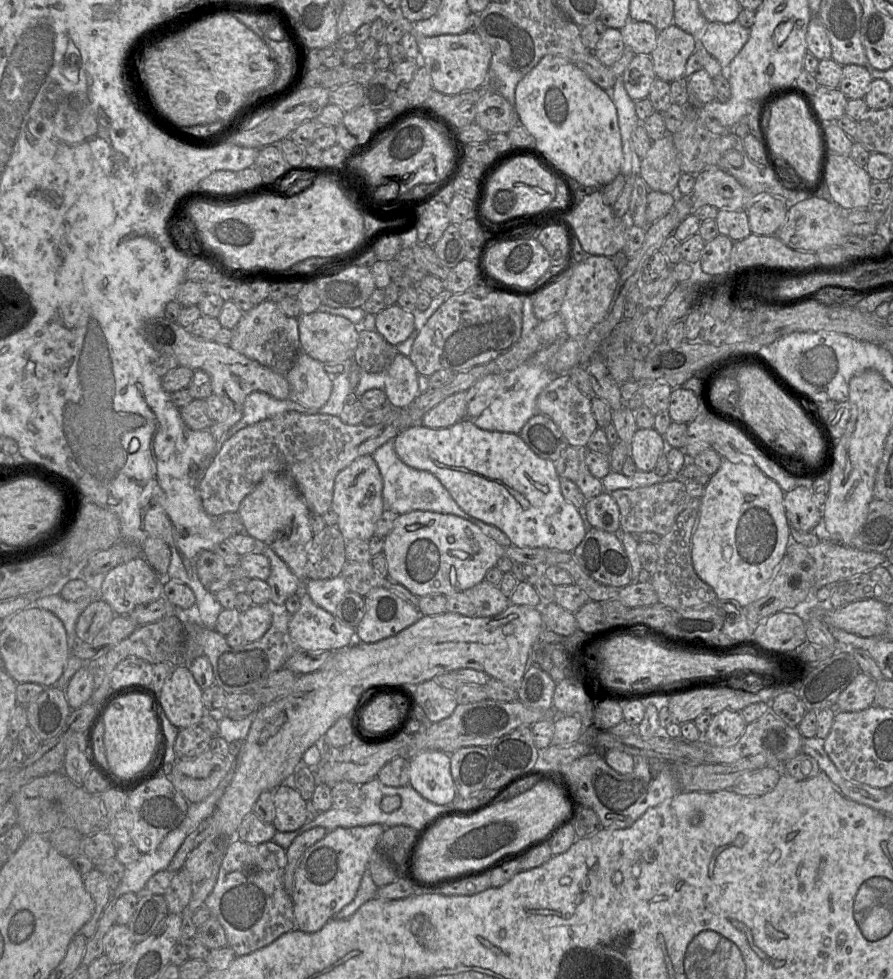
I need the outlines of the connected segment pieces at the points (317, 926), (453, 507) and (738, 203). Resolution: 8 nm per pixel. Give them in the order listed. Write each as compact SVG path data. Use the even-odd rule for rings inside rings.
M382 824L338 827L309 847L294 873L291 892L295 929L305 933L321 930L356 895L369 859L384 830Z
M389 440L379 447L372 454L372 458L376 462L383 480L382 497L384 508L386 510L391 510L398 515L417 510L432 511L442 514L453 514L477 525L484 534L494 539L500 545L510 546L512 544L510 539L500 529L472 517L463 511L451 497L446 488L433 474L427 471L417 470L403 463L395 452L394 440ZM424 491L432 492L433 500L431 502L426 502L422 499L422 494Z
M704 169L696 174L693 189L684 195L677 195L674 209L678 212L679 220L683 220L704 205L715 206L720 209L746 210L752 202L752 196L748 191L731 175L722 169Z

